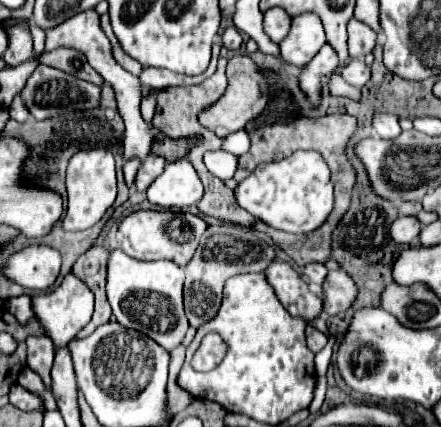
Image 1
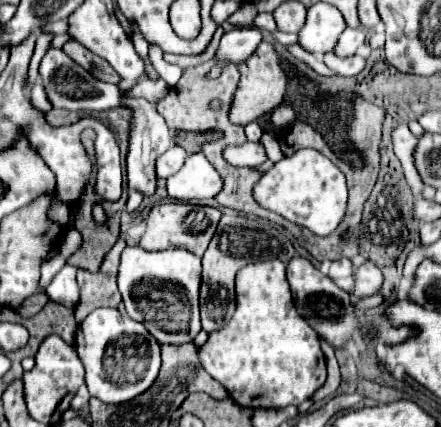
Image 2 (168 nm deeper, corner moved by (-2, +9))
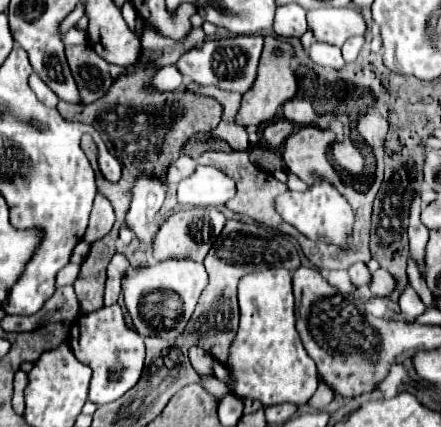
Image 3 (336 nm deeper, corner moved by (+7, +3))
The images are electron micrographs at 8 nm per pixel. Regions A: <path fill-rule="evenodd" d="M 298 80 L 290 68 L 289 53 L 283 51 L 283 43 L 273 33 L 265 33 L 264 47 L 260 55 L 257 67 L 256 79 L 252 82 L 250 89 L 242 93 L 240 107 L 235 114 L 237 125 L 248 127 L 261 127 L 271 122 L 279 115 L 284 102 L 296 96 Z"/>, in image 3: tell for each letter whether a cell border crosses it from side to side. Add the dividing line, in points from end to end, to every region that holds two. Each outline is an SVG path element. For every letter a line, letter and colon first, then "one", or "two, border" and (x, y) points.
A: one

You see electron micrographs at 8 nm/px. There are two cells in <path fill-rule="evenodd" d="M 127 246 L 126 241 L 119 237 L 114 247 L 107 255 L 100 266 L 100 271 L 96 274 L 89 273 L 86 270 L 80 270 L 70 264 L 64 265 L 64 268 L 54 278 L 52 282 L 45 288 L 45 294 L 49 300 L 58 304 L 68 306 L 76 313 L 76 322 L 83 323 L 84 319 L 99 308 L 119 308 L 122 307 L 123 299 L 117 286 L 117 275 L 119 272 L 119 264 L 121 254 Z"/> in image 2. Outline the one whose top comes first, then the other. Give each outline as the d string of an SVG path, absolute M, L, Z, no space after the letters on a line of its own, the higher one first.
M119 237L111 251L105 255L100 271L96 274L77 268L80 302L74 309L76 322L83 323L91 311L99 308L122 307L123 299L118 290L117 275L121 254L126 246L126 241Z
M70 264L64 265L64 268L52 278L48 288L45 288L45 294L52 302L63 304L74 310L77 303L80 302L77 267Z

